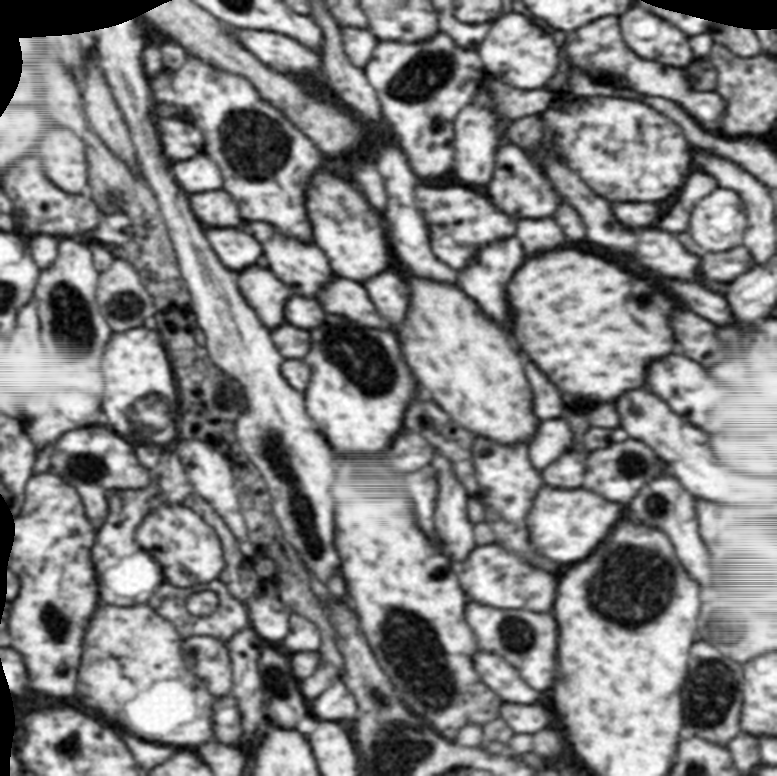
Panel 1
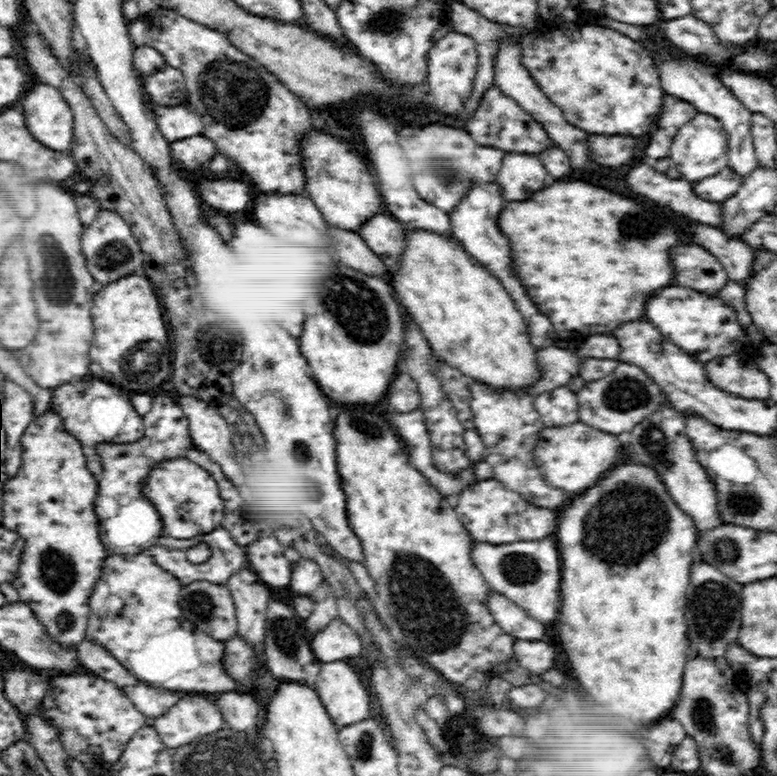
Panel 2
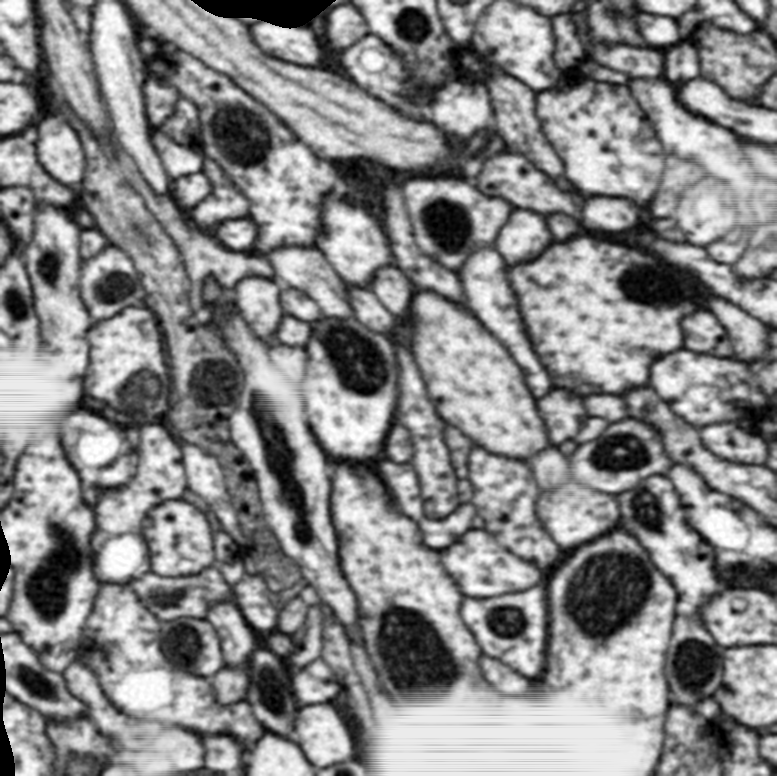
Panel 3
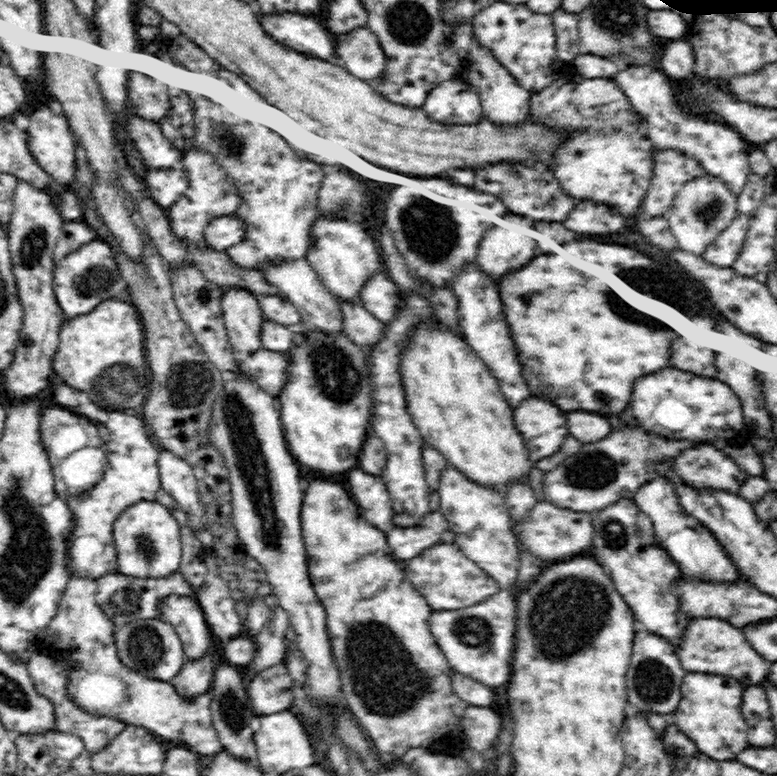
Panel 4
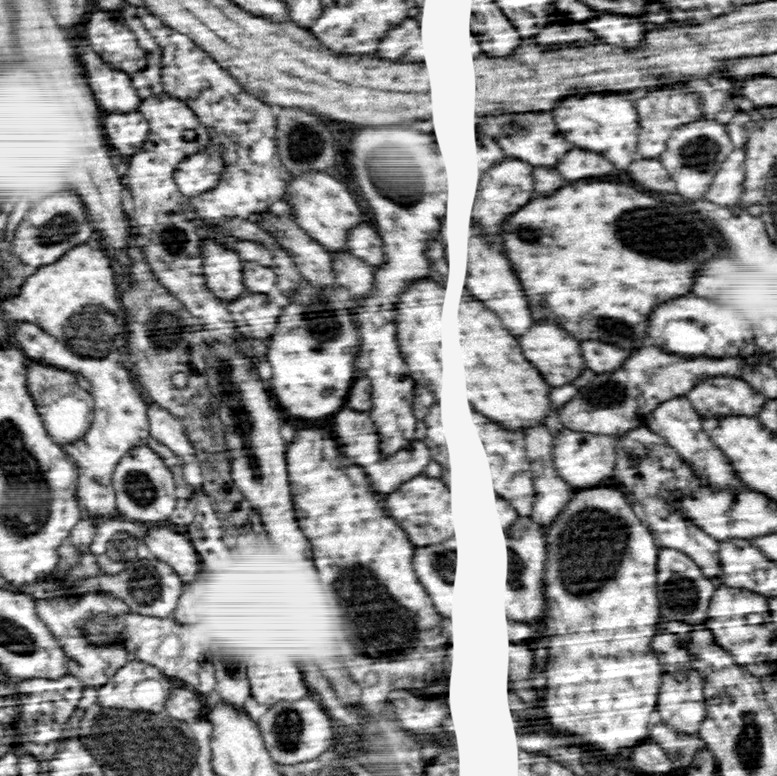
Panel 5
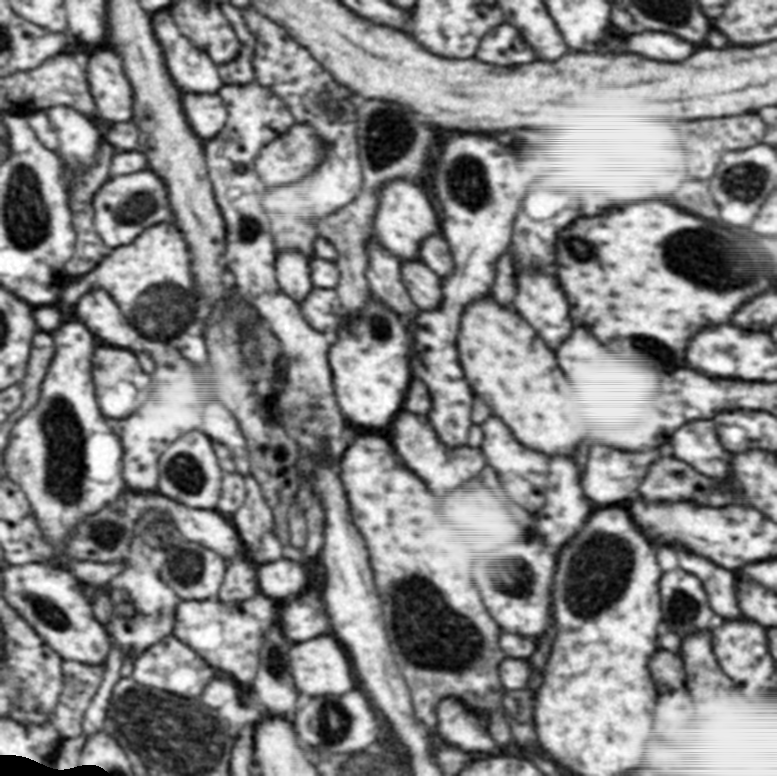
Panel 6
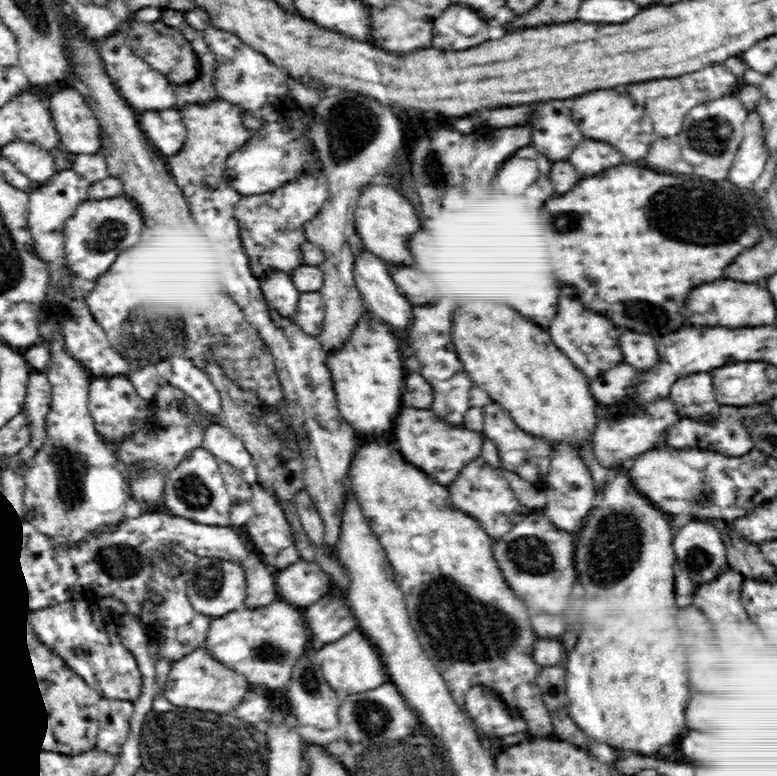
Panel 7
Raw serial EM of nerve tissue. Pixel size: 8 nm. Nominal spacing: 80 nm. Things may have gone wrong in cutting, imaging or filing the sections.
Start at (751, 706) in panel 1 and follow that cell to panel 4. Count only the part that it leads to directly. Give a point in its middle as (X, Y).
(710, 711)

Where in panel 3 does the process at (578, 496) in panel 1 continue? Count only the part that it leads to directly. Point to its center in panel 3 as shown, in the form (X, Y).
(576, 514)

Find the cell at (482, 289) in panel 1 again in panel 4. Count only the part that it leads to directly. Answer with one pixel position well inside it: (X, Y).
(480, 312)

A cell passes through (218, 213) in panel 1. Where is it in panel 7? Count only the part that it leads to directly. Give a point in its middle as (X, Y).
(165, 128)

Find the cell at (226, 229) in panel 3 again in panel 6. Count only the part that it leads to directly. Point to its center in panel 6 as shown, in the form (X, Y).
(290, 158)

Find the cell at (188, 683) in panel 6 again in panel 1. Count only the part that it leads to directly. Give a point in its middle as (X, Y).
(183, 774)

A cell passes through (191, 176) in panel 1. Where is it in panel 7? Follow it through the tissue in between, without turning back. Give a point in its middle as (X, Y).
(144, 88)

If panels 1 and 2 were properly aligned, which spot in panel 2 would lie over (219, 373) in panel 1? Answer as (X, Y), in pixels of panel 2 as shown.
(207, 321)

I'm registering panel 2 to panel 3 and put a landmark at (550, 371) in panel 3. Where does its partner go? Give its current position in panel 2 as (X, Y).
(555, 315)

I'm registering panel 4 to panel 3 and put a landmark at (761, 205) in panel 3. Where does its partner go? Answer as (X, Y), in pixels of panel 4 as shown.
(750, 208)

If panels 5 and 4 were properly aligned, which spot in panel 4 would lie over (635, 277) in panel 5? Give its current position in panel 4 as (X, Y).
(632, 348)

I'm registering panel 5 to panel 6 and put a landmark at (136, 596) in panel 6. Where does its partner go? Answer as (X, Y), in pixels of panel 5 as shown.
(102, 614)

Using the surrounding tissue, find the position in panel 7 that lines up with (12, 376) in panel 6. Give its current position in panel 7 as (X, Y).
(7, 419)

